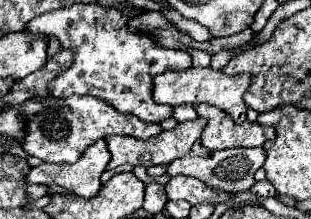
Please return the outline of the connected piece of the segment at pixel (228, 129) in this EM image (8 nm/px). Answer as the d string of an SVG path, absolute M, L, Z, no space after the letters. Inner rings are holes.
M200 103L194 107L200 117L208 123L202 131L202 145L208 149L228 149L228 147L256 147L267 140L275 138L276 132L272 126L262 126L252 121L244 121L236 125L228 121L228 115L212 105Z

